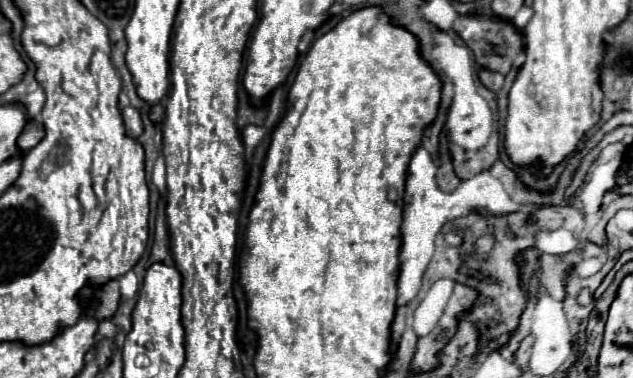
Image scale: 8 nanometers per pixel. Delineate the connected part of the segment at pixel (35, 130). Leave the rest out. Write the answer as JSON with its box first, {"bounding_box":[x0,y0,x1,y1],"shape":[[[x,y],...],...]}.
{"bounding_box":[18,120,44,150],"shape":[[[30,120],[30,122],[28,122],[28,126],[26,126],[26,130],[22,132],[22,136],[18,138],[18,146],[20,146],[22,150],[30,150],[30,148],[34,148],[34,144],[38,144],[38,142],[40,142],[40,138],[42,138],[42,136],[44,136],[42,126],[40,126],[38,122]]]}

